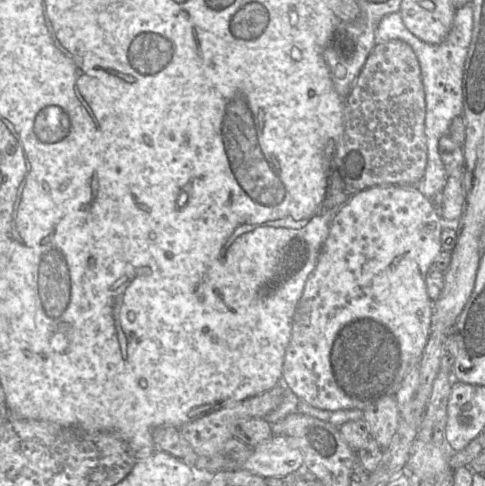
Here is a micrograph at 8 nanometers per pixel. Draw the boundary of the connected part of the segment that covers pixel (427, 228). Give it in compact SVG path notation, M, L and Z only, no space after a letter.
M379 185L349 197L331 220L316 267L306 282L292 319L292 334L284 355L282 381L299 400L316 409L333 412L353 409L363 411L386 397L395 397L408 372L419 366L431 333L434 301L427 294L426 274L435 257L442 251L440 240L442 230L442 219L438 208L418 190L416 185Z

